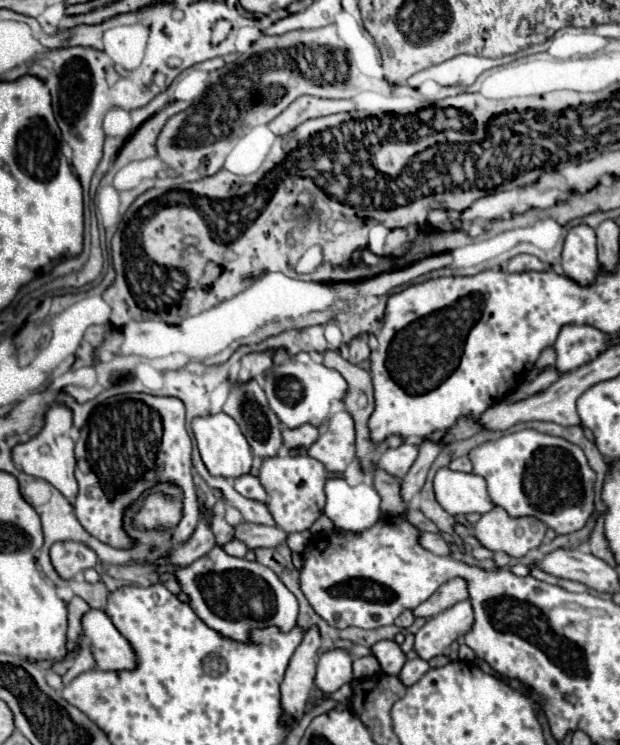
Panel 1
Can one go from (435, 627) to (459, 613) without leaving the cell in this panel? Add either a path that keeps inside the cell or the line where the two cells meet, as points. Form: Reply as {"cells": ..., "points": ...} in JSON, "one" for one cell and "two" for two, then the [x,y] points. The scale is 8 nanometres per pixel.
{"cells":"one","points":[[447,623]]}

